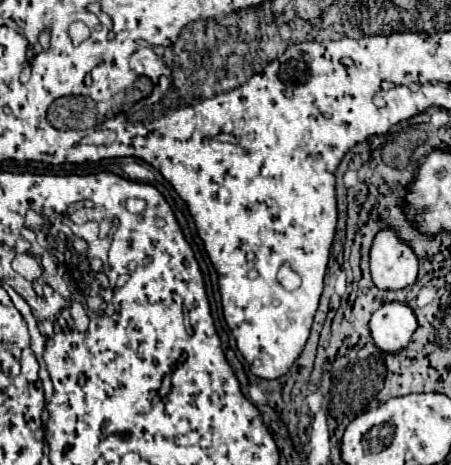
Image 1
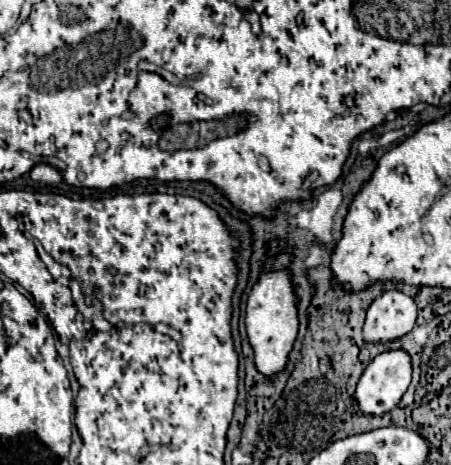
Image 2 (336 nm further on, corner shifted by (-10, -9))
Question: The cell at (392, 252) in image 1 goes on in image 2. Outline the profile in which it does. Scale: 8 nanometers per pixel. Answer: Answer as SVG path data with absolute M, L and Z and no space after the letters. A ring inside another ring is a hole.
M384 291L366 313L362 337L366 343L396 341L412 331L416 323L416 303L400 291Z

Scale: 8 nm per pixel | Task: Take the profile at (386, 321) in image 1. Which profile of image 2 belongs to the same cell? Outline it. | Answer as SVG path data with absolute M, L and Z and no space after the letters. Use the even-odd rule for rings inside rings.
M398 349L398 351L386 351L376 355L372 363L366 367L366 371L362 373L356 385L356 391L352 395L352 399L356 401L356 409L364 415L384 415L392 411L400 403L402 395L406 393L410 379L412 379L412 369L410 369L410 357L406 351Z

